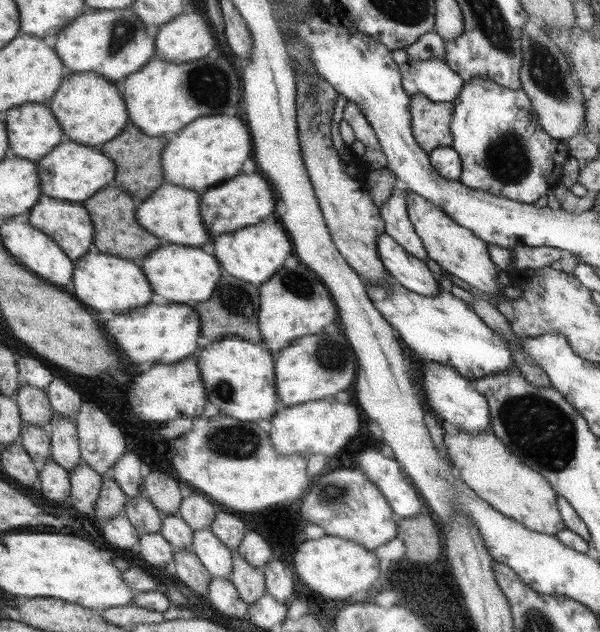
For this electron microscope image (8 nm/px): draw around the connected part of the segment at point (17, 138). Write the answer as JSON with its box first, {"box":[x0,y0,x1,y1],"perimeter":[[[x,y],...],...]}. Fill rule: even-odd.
{"box":[5,103,65,162],"perimeter":[[[28,103],[5,112],[13,157],[38,162],[65,140],[48,104]]]}

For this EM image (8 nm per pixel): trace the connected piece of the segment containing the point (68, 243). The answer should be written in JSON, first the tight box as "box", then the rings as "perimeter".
{"box":[29,194,95,260],"perimeter":[[[42,194],[38,204],[29,212],[30,224],[48,235],[73,260],[83,257],[94,247],[95,224],[81,202],[70,202]]]}

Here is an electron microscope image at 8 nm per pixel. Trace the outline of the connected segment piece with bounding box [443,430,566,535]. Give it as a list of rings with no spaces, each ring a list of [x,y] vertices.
[[[459,430],[456,434],[445,432],[443,439],[447,458],[457,475],[496,510],[544,534],[556,535],[566,529],[554,487],[543,474],[520,459],[494,432],[486,430],[480,434],[470,434]]]

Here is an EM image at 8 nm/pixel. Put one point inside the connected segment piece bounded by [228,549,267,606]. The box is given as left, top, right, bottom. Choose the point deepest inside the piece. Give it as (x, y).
(249, 581)

